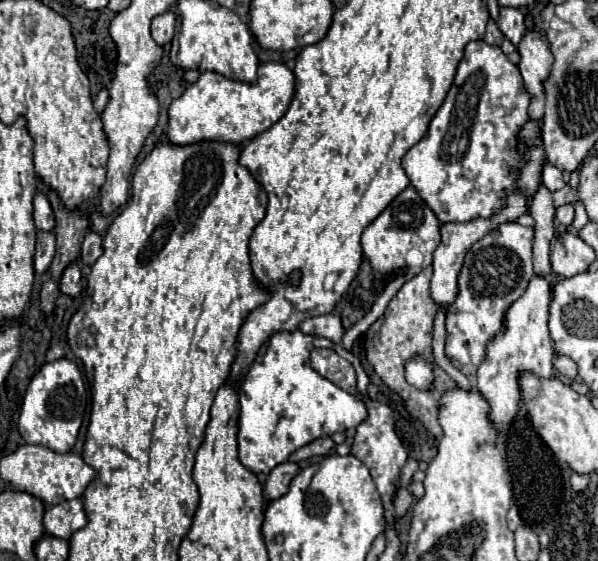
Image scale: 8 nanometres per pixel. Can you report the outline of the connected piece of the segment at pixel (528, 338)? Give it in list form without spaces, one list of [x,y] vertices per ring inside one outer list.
[[[533,275],[525,293],[507,309],[503,331],[499,331],[499,335],[495,335],[491,343],[487,343],[487,357],[477,371],[477,389],[489,401],[491,405],[489,415],[499,431],[507,429],[511,419],[519,411],[521,393],[517,385],[517,373],[533,371],[539,377],[553,375],[553,345],[547,327],[549,303],[551,303],[549,279],[545,275]]]

